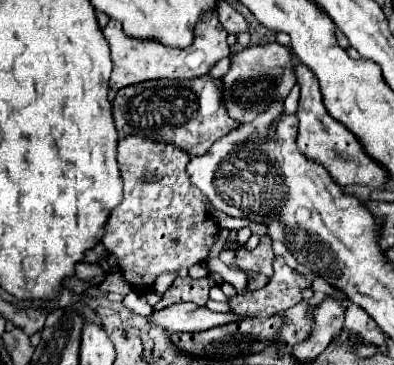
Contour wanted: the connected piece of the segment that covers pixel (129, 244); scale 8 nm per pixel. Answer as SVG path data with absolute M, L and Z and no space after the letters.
M129 135L117 145L117 163L125 185L123 201L105 223L101 243L117 257L117 269L133 291L149 291L161 273L205 263L219 227L205 211L205 195L185 175L189 155L175 145Z

